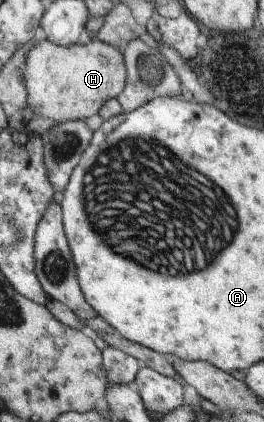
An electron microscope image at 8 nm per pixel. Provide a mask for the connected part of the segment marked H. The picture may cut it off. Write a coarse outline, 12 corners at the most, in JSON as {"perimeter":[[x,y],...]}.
{"perimeter":[[97,38],[25,54],[33,120],[81,121],[123,90],[122,54]]}

